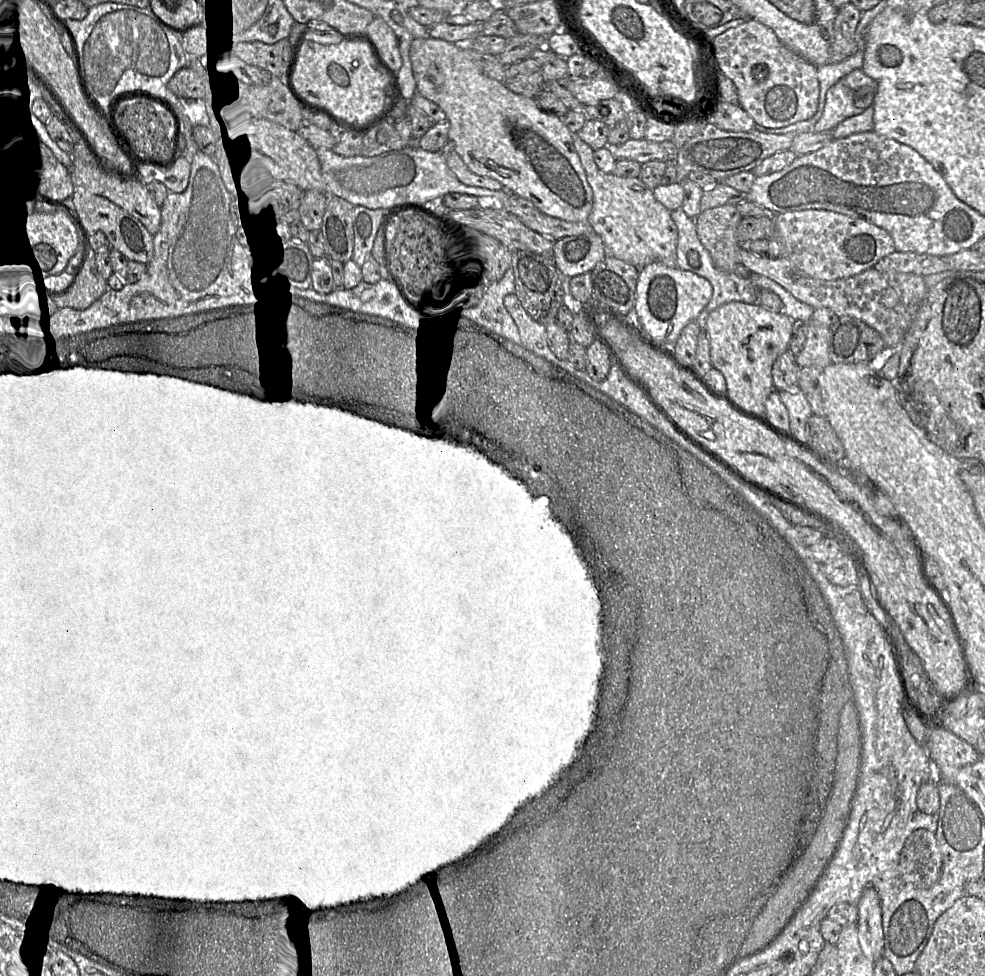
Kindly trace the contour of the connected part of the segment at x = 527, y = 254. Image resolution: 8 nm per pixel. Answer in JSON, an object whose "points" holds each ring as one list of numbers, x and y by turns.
{"points":[[529,250,511,251,515,280,515,295,526,312,537,322,547,325,556,321,559,308,568,300,569,280,572,277,564,277,557,269,551,255,543,255]]}

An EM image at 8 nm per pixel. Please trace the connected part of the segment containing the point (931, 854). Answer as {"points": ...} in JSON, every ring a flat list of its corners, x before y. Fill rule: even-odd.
{"points":[[926,829,912,832,900,854,902,879,918,889,927,889,939,880,941,869,942,854,935,834]]}

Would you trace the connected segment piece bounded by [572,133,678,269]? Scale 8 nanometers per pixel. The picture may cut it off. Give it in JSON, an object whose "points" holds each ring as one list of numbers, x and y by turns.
{"points":[[578,133,572,134,574,147,593,190,593,207,587,222,602,238,608,254,638,269,653,262,677,267,678,229,671,218,671,211,655,198,653,189,639,177,624,178,602,172,594,161,591,146]]}

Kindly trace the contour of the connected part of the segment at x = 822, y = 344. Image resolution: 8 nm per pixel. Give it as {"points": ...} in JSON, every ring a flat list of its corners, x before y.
{"points":[[810,319,806,322,806,340,802,350,795,355,800,368,816,367,824,369,830,361,829,327]]}

